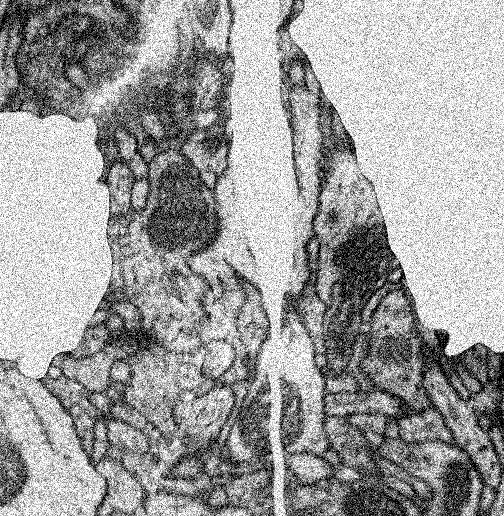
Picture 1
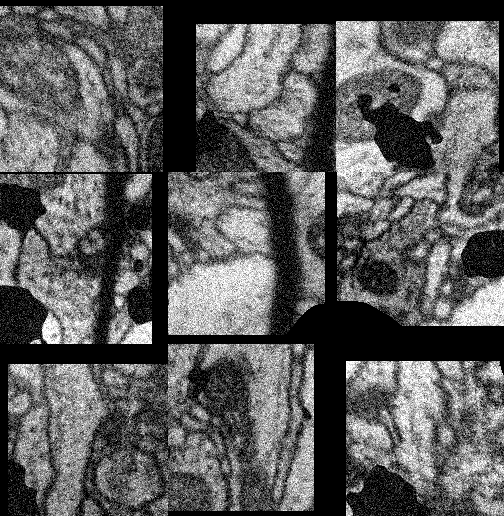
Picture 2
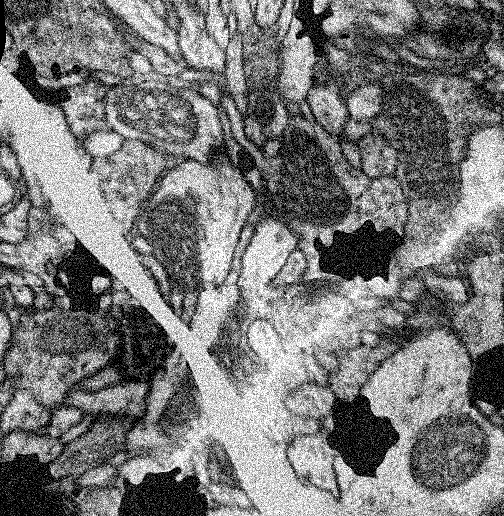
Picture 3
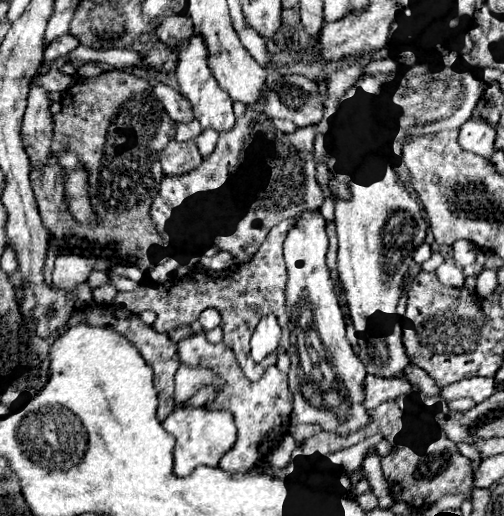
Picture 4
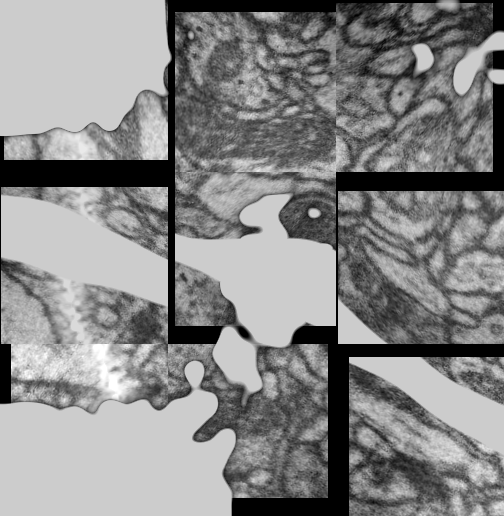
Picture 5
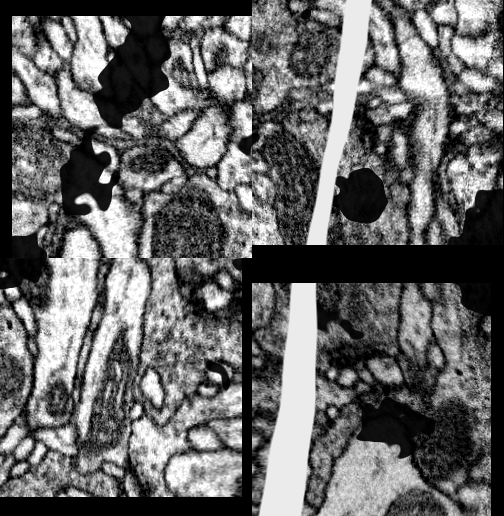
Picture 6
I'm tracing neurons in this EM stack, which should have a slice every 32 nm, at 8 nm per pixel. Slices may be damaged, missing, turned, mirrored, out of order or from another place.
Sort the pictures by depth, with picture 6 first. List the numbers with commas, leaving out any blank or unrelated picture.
6, 4, 2, 3, 5, 1

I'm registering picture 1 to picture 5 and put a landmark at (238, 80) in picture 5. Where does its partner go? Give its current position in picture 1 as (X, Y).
(389, 332)

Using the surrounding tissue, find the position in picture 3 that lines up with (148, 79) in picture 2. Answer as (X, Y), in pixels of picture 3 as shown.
(258, 115)

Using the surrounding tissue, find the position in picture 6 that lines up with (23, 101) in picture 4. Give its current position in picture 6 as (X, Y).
(412, 133)

